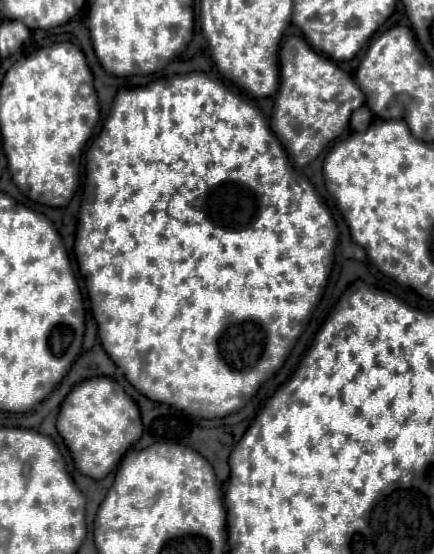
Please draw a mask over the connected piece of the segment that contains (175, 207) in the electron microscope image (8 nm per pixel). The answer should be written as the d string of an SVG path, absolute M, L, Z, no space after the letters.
M192 72L188 74L180 74L168 79L158 79L144 86L132 88L132 90L120 90L114 104L112 104L112 112L106 118L102 132L98 134L98 138L92 142L92 146L86 152L86 186L84 186L84 202L80 206L80 222L78 222L78 234L76 234L76 244L74 244L74 254L80 266L80 274L86 280L86 290L90 296L90 308L92 308L92 316L98 322L98 338L102 342L102 348L106 350L106 354L114 360L116 366L120 366L128 378L128 382L142 392L146 398L154 400L154 402L162 402L162 404L170 404L178 410L184 410L192 416L200 416L200 418L220 418L226 416L230 412L238 412L256 392L258 388L278 372L278 368L282 366L282 362L286 360L288 352L292 350L292 346L296 344L298 336L302 334L302 322L308 318L310 310L318 304L322 290L326 286L326 278L330 272L330 262L332 262L332 254L334 254L334 246L336 246L336 224L328 212L328 208L322 204L320 196L316 194L314 186L301 174L299 174L292 166L286 150L280 150L280 142L278 138L272 134L266 118L262 116L262 112L250 101L245 101L242 97L230 90L220 80L212 79L202 72Z

